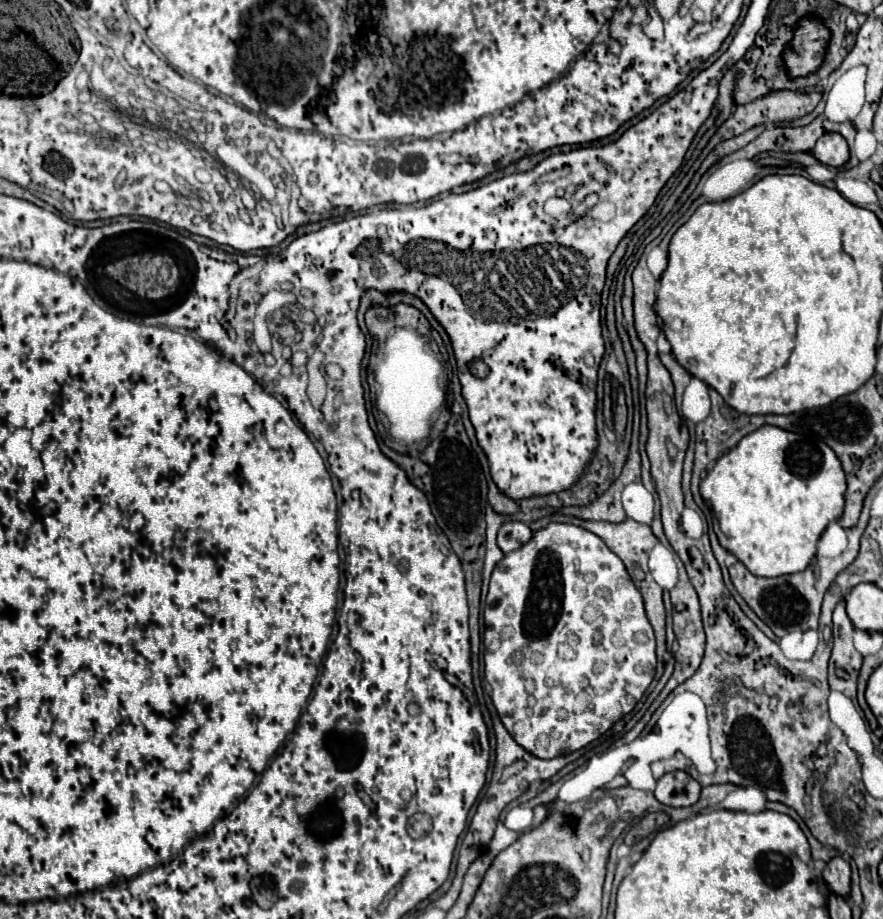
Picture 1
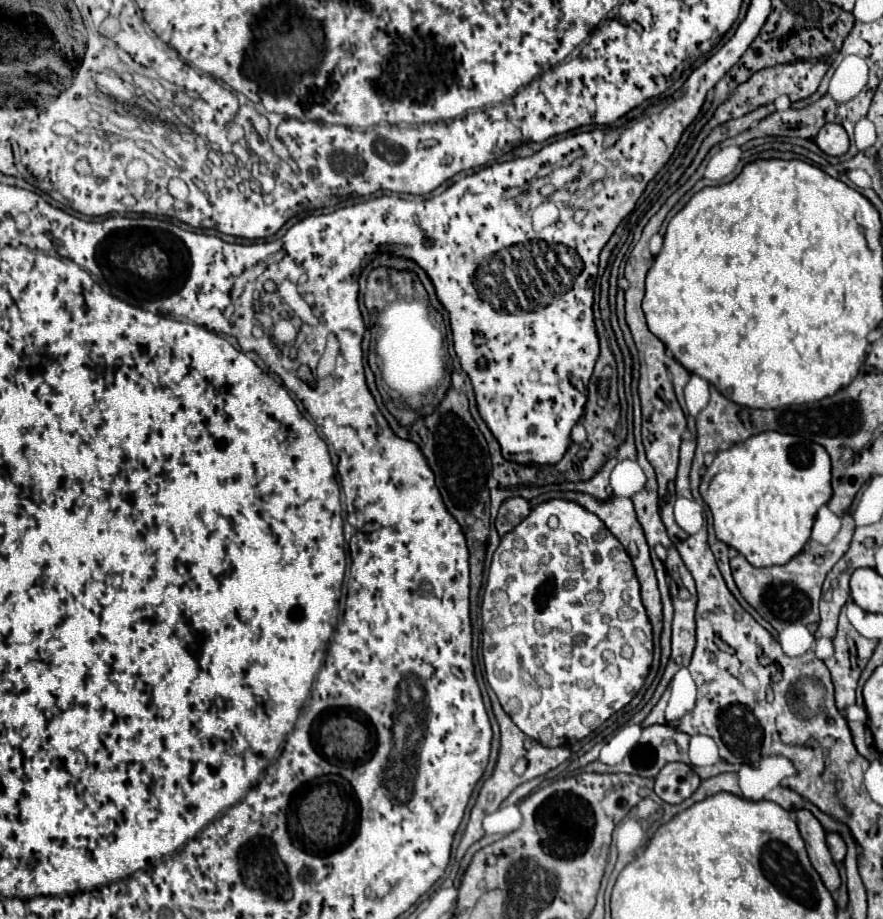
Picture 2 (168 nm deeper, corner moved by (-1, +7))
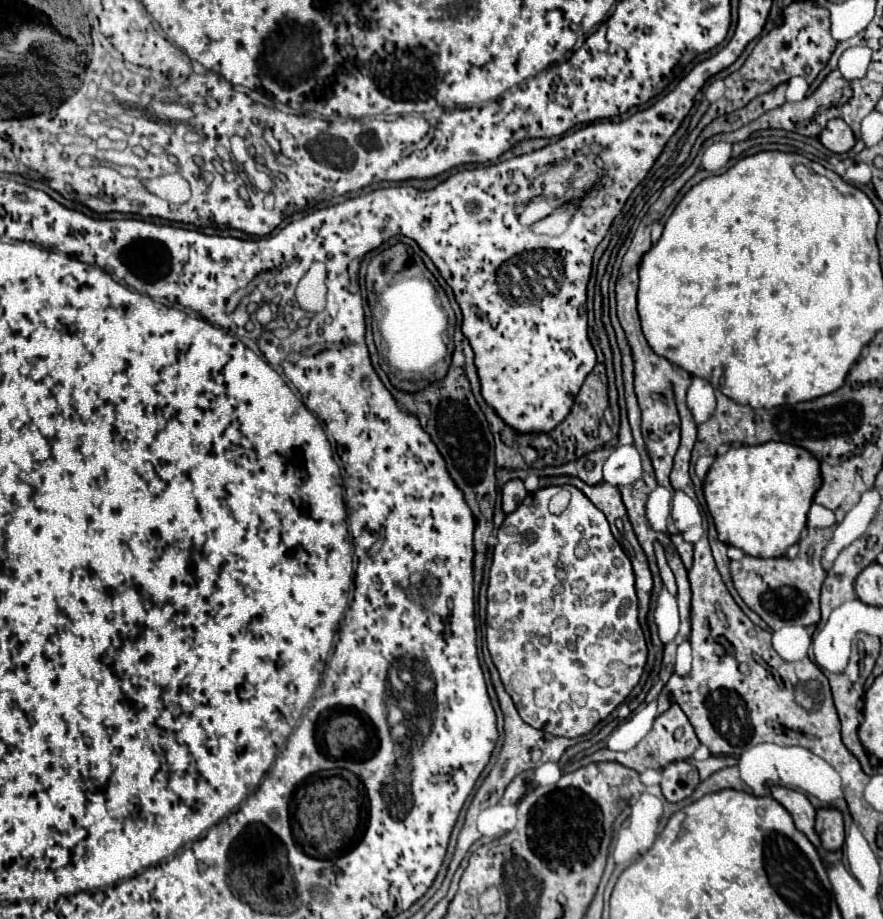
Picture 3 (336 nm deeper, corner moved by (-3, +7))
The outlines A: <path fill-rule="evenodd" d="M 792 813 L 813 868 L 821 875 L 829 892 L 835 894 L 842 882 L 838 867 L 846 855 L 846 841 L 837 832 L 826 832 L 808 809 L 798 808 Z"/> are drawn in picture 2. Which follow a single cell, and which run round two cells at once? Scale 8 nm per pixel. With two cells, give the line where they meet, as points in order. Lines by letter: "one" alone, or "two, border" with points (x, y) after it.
A: two, border (826, 832), (826, 847), (831, 858), (838, 865)

